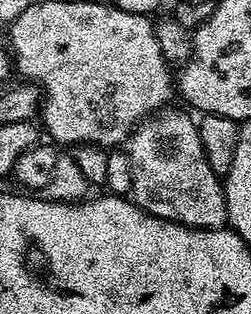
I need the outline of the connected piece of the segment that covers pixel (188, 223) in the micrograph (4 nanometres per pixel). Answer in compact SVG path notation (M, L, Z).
M165 107L132 130L126 152L132 172L131 200L150 215L191 229L219 229L228 220L222 179L206 163L200 126L191 112Z

